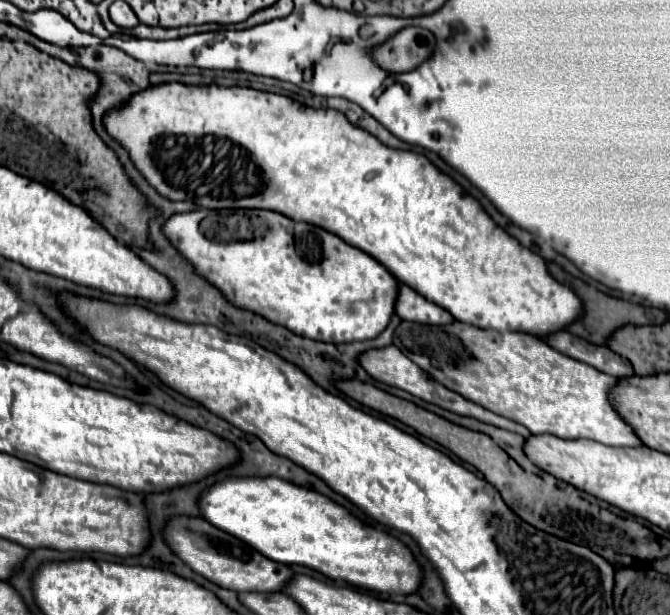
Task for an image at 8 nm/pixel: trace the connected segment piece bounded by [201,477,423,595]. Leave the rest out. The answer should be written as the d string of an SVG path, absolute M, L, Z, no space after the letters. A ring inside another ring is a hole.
M227 477L225 481L215 483L201 495L201 511L203 517L211 521L211 525L239 537L241 541L247 541L261 555L277 563L305 565L309 569L323 573L329 579L341 579L355 587L363 587L379 593L411 595L419 591L421 587L419 583L423 581L421 567L417 565L409 547L405 547L399 539L395 539L393 535L389 535L379 527L365 525L363 521L359 521L355 515L351 515L345 507L337 505L329 497L277 477L265 477L265 479Z

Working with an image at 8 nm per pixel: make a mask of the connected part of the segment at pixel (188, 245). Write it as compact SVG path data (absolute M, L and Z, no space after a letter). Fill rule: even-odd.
M195 209L171 215L161 231L193 265L195 273L217 287L229 303L283 325L295 335L325 343L365 341L377 337L393 315L397 279L371 255L315 225L297 223L263 209Z

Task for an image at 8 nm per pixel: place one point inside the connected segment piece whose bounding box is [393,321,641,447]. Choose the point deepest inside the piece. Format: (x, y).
(516, 375)

